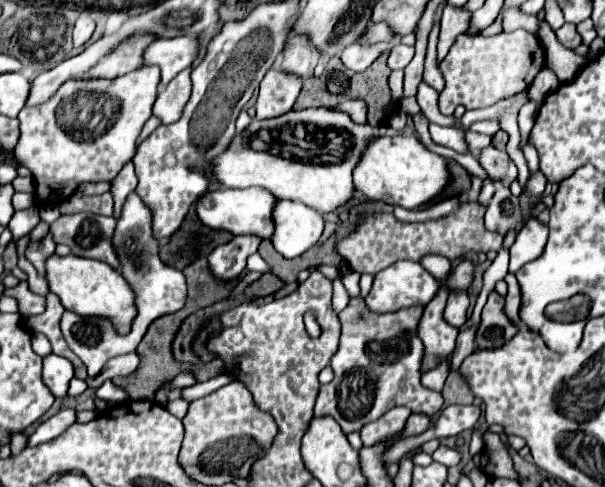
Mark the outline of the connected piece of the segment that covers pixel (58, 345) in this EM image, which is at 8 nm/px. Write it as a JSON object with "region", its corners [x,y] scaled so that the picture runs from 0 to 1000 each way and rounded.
{"region":[[[86,600],[76,604],[76,641],[66,645],[66,649],[50,649],[43,669],[53,678],[53,682],[69,682],[79,690],[83,706],[86,706],[86,723],[89,727],[99,727],[106,735],[112,735],[119,747],[122,747],[122,760],[126,760],[126,776],[136,776],[142,780],[145,768],[142,768],[142,756],[136,747],[136,739],[129,739],[126,727],[119,727],[119,719],[112,715],[102,682],[99,682],[99,653],[106,645],[106,632],[96,616],[96,608],[89,608]]]}

